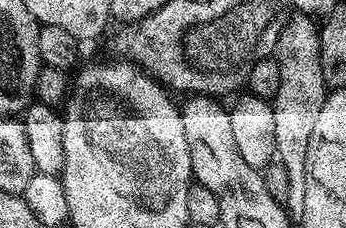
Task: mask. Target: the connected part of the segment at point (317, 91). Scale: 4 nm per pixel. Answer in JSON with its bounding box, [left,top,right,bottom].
[273,16,329,212]

